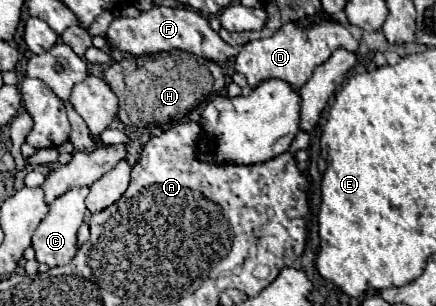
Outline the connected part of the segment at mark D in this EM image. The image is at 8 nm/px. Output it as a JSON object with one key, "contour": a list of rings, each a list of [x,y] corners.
{"contour":[[[330,18],[316,20],[306,30],[300,30],[298,22],[286,22],[270,38],[260,38],[244,44],[240,54],[236,56],[236,70],[246,76],[252,88],[266,78],[282,78],[288,84],[302,88],[308,82],[310,72],[326,62],[336,48],[348,48],[350,52],[358,50],[358,40],[352,38],[348,28],[340,22]]]}

